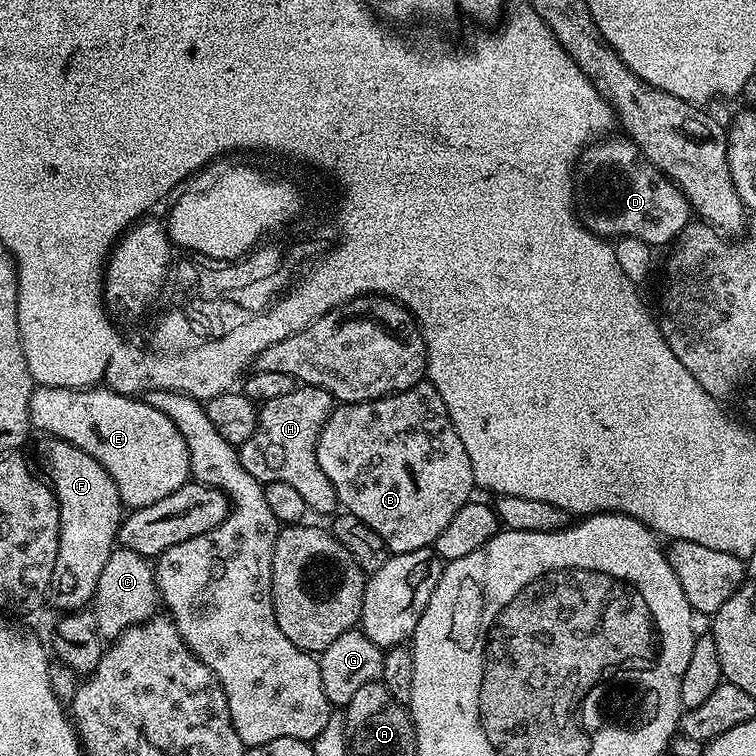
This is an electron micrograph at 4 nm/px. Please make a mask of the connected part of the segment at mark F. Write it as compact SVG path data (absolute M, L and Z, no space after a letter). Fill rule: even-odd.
M40 438L36 452L44 468L52 472L50 487L60 507L58 554L52 571L47 599L56 610L80 610L91 601L98 586L98 574L106 566L112 549L117 547L122 505L114 478L90 454L68 440Z

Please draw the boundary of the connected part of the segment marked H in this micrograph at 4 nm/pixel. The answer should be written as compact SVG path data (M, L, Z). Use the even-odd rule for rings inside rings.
M300 384L294 390L290 390L290 394L270 398L270 402L259 405L254 434L250 434L250 438L246 438L246 442L239 445L238 448L241 466L246 468L247 473L252 474L263 485L270 482L287 482L289 486L294 486L294 490L298 490L298 494L302 494L306 506L320 516L328 516L338 508L334 482L330 482L330 478L326 478L322 466L318 466L318 454L316 453L318 438L330 418L333 407L332 396L326 390L322 390L318 386Z

